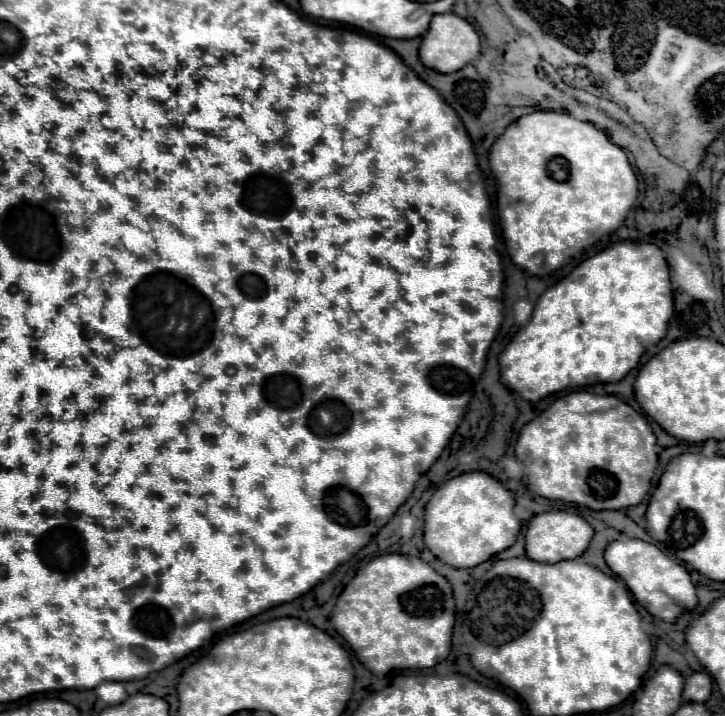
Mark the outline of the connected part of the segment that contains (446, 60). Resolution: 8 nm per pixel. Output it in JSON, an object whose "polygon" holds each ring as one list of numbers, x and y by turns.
{"polygon":[[452,12,436,14,436,18,432,18,432,22,430,22,428,34,422,38,422,44,420,44,420,62,426,68,436,70,440,74,450,74,450,72,464,68,478,54,480,54,480,38,478,38,476,30,472,28,472,24,468,20,464,20]]}

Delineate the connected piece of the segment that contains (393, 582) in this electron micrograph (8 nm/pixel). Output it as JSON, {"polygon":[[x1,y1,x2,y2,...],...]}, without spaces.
{"polygon":[[382,554,370,560,340,592,330,622,348,642,348,646,358,654,358,660,374,674,384,674,388,670,424,670,442,662,450,652,454,596,448,580,424,560,414,556,410,560,402,554]]}

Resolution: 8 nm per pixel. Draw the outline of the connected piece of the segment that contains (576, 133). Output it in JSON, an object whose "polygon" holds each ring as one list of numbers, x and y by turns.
{"polygon":[[538,110,538,112,526,114,526,116,518,118,516,122,512,122,512,124,506,128,506,132,504,132,504,134,492,144,492,148,490,148,490,168,492,168,492,172,494,172,496,180,498,180,498,184,500,184,500,196,502,196,502,200,498,200,498,218,500,218,502,236,504,236,504,242,506,242,508,256,510,256,510,260,512,260,516,266,520,266,520,268,526,270,528,274,540,276,540,278,546,276,546,274,550,274,550,272,554,272,554,270,558,270,558,268,564,266,570,258,574,258,578,252,582,252,582,250,594,246,594,244,600,242,604,236,616,232,616,230,622,226,626,214,630,212,630,208,634,206,636,196,638,196,638,180,636,180,636,174,634,174,634,170,632,170,632,166,630,166,630,162,628,162,624,150,618,148,618,146,614,146,614,144,608,140,608,136,606,136,602,130,594,128,590,122,576,120,576,118,572,118,570,114,566,114,566,112,544,112,544,110]]}

